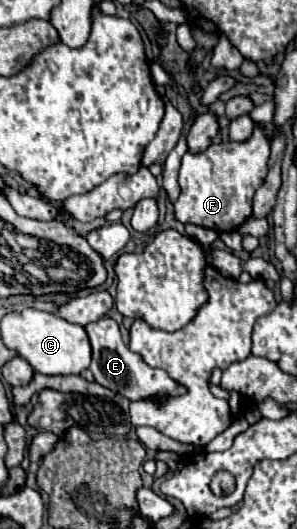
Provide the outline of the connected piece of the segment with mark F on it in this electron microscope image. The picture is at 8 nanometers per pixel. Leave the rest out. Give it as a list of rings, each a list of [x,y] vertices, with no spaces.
[[[255,126],[247,142],[211,144],[201,154],[185,154],[179,170],[181,194],[175,202],[175,216],[183,224],[197,224],[217,232],[233,232],[251,216],[255,190],[267,176],[269,138]]]

